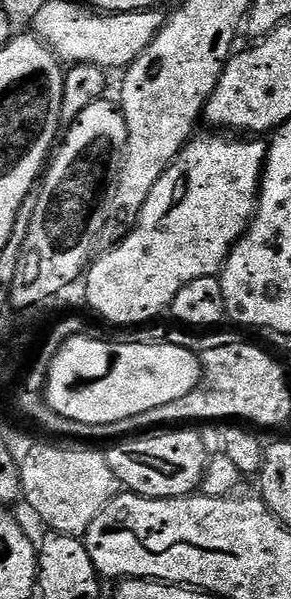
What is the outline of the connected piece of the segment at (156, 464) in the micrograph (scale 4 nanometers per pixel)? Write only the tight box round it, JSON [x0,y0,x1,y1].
[106,428,209,498]

